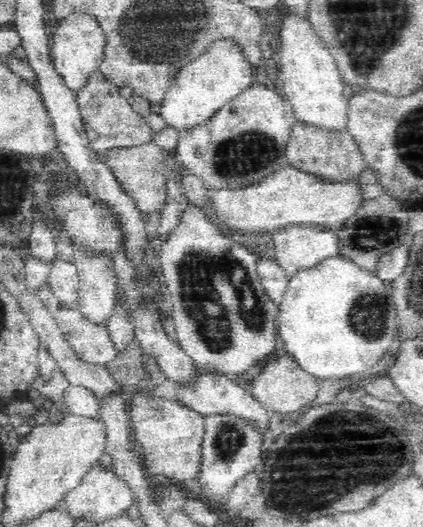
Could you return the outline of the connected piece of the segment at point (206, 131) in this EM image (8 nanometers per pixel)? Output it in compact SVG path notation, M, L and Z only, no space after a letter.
M254 83L210 117L179 129L176 151L187 173L202 180L210 192L246 189L264 181L270 169L280 171L284 167L282 157L286 157L289 133L296 120L281 91Z

